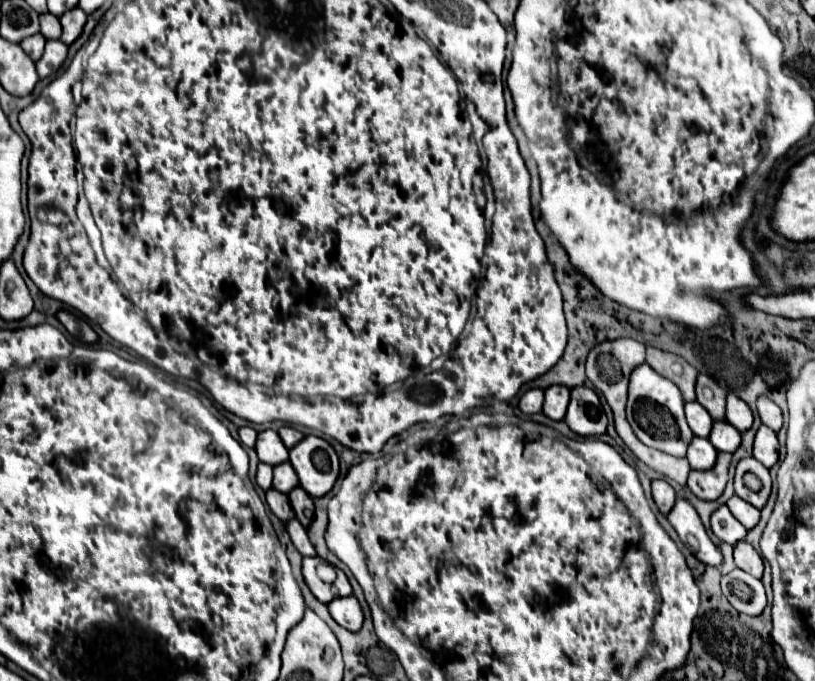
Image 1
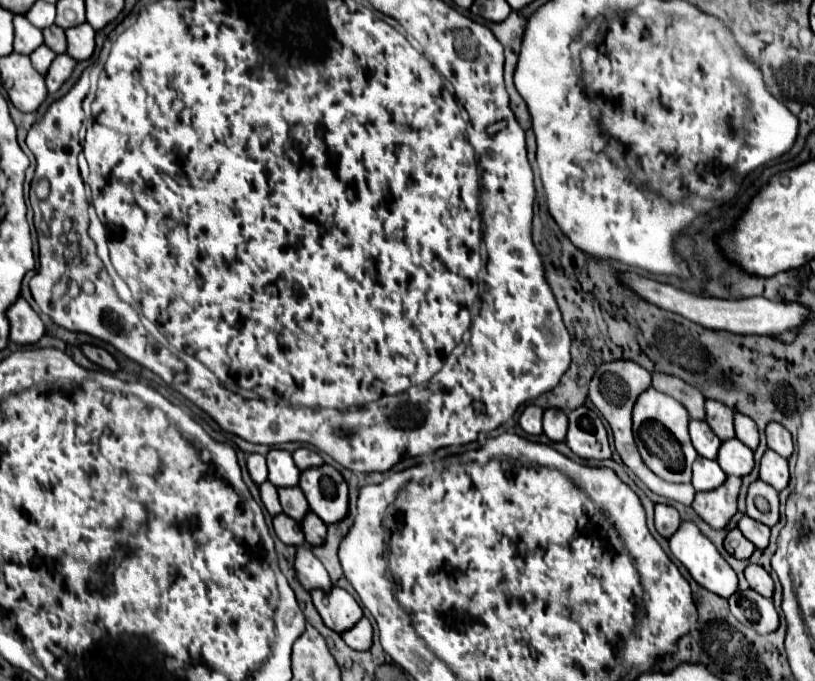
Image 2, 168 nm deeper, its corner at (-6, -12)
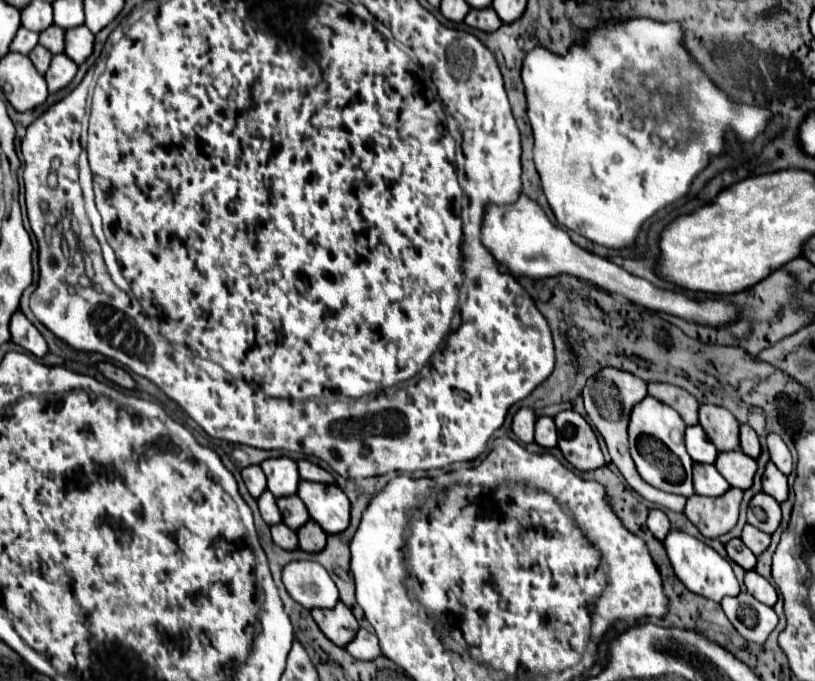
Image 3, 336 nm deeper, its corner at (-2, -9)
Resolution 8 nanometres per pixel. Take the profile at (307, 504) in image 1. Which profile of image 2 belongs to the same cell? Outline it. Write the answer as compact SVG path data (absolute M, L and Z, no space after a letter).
M309 511L303 521L301 521L301 527L303 527L303 533L305 533L305 541L315 547L315 545L321 545L325 541L325 535L327 535L327 525L313 513Z

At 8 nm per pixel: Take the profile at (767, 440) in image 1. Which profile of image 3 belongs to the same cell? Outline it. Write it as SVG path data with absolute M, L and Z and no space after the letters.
M767 464L765 474L763 474L763 492L773 496L779 504L789 498L789 486L787 486L787 476L777 470L775 464Z

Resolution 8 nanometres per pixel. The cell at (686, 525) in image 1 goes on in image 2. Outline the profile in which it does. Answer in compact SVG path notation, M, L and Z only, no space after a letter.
M681 521L679 529L671 535L669 539L669 547L671 553L689 569L691 577L705 589L721 595L721 597L729 597L737 591L737 575L731 569L731 565L719 555L719 551L715 549L715 545L701 533L701 529L691 523L691 521Z

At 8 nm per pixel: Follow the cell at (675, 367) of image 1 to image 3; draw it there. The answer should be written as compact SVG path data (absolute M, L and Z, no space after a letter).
M651 382L651 384L649 384L649 396L661 400L663 404L667 404L667 406L671 406L671 408L675 408L687 426L697 424L699 402L697 402L687 390L677 388L677 386L673 386L673 384Z

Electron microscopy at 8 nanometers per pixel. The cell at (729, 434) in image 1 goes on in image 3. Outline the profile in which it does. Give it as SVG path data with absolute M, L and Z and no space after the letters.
M741 450L735 452L721 452L717 456L715 468L725 476L725 480L739 490L749 490L753 486L753 476L757 472L757 462Z

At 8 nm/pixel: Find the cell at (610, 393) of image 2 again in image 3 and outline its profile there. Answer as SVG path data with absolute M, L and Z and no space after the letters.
M603 368L599 374L595 374L593 378L587 380L581 396L585 400L585 410L587 410L587 416L589 416L591 424L603 436L603 440L605 440L605 444L609 448L609 456L611 456L613 464L617 466L617 470L621 472L621 476L627 480L627 484L637 494L641 494L645 500L653 502L655 506L663 506L663 508L673 510L673 512L683 512L687 500L683 496L661 492L661 490L649 486L647 482L643 482L643 478L637 474L637 468L633 466L633 460L629 456L629 446L627 446L629 444L627 442L629 414L631 414L633 406L637 406L647 396L647 382L641 380L641 378L637 378L637 376L633 376L633 374L629 374L629 372L617 370L617 368Z

